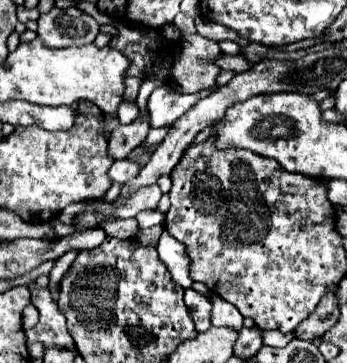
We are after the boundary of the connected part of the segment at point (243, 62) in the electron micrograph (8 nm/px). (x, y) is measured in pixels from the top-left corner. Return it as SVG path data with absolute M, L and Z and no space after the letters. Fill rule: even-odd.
M239 53L239 55L223 55L217 59L217 65L221 69L229 69L229 71L235 71L235 73L243 73L251 67L251 63Z

